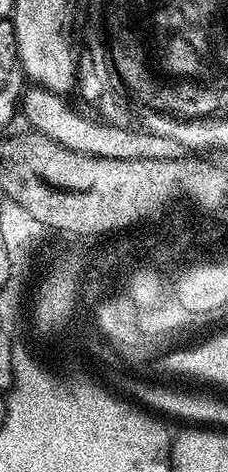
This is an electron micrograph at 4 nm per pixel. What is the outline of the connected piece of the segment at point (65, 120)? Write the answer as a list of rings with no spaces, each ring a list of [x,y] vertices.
[[[38,84],[24,89],[21,114],[36,133],[61,144],[66,150],[101,159],[171,159],[178,157],[178,143],[161,136],[153,136],[142,129],[117,126],[93,120],[77,112],[64,95],[52,92]]]

